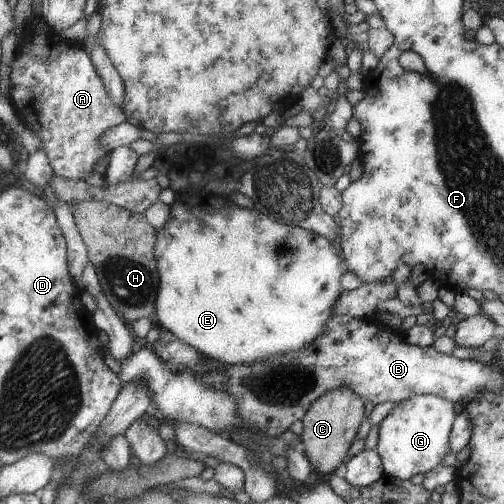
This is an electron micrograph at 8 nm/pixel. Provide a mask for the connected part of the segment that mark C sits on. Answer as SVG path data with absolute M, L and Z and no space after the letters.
M337 387L332 391L327 391L321 398L315 400L305 411L302 422L302 433L300 442L305 445L304 453L309 460L314 475L323 477L325 473L341 467L343 457L349 448L357 426L361 424L365 416L365 404L363 400L349 387Z

